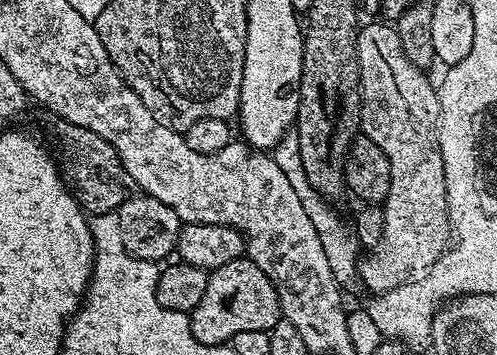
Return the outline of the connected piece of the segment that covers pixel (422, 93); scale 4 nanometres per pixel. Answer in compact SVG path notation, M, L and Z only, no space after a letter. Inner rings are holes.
M381 22L382 24L366 24L363 23L358 30L358 65L360 66L360 86L362 87L362 123L360 125L361 131L368 137L372 138L372 142L376 142L376 146L380 146L380 150L384 150L384 154L388 154L388 162L390 163L390 185L388 186L388 194L386 195L384 201L384 207L382 209L383 218L384 218L384 230L383 230L383 238L382 241L379 242L378 247L373 249L370 261L363 263L360 268L360 276L362 272L362 276L367 280L368 283L371 284L372 287L375 288L375 293L381 294L383 292L387 292L388 290L392 290L393 288L398 288L402 284L409 284L412 280L420 280L426 274L426 269L433 266L437 260L446 252L447 248L450 247L452 243L452 229L450 227L450 207L448 206L448 194L446 193L446 174L444 172L444 162L442 161L442 150L438 145L438 121L442 115L442 111L440 110L440 102L438 101L438 88L435 85L430 85L430 80L426 77L427 73L420 69L415 65L412 61L410 61L409 57L404 54L404 50L402 49L402 42L400 38L400 34L398 33L397 27L393 23L390 22Z

